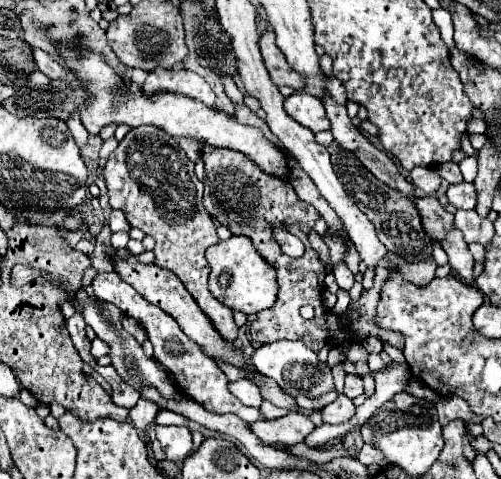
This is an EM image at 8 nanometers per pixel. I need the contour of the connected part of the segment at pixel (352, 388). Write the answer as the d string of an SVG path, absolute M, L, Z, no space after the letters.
M348 374L346 376L346 384L344 384L344 394L348 396L348 398L356 398L356 396L360 396L364 392L364 384L362 384L362 378L358 378L358 376L352 376L352 374Z

